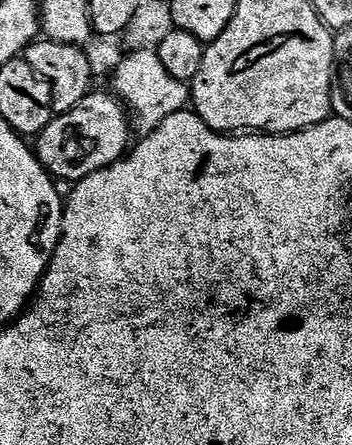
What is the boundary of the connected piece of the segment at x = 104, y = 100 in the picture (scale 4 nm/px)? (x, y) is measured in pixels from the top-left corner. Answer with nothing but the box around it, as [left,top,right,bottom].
[37,91,132,182]

